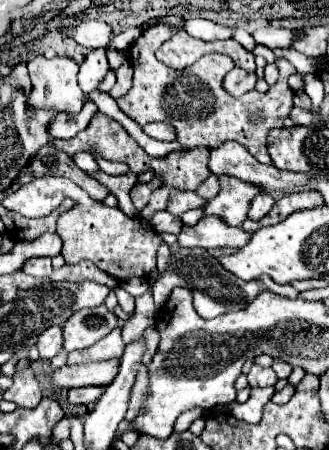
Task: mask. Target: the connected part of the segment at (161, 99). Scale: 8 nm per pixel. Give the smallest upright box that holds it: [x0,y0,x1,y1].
[116,25,296,165]

